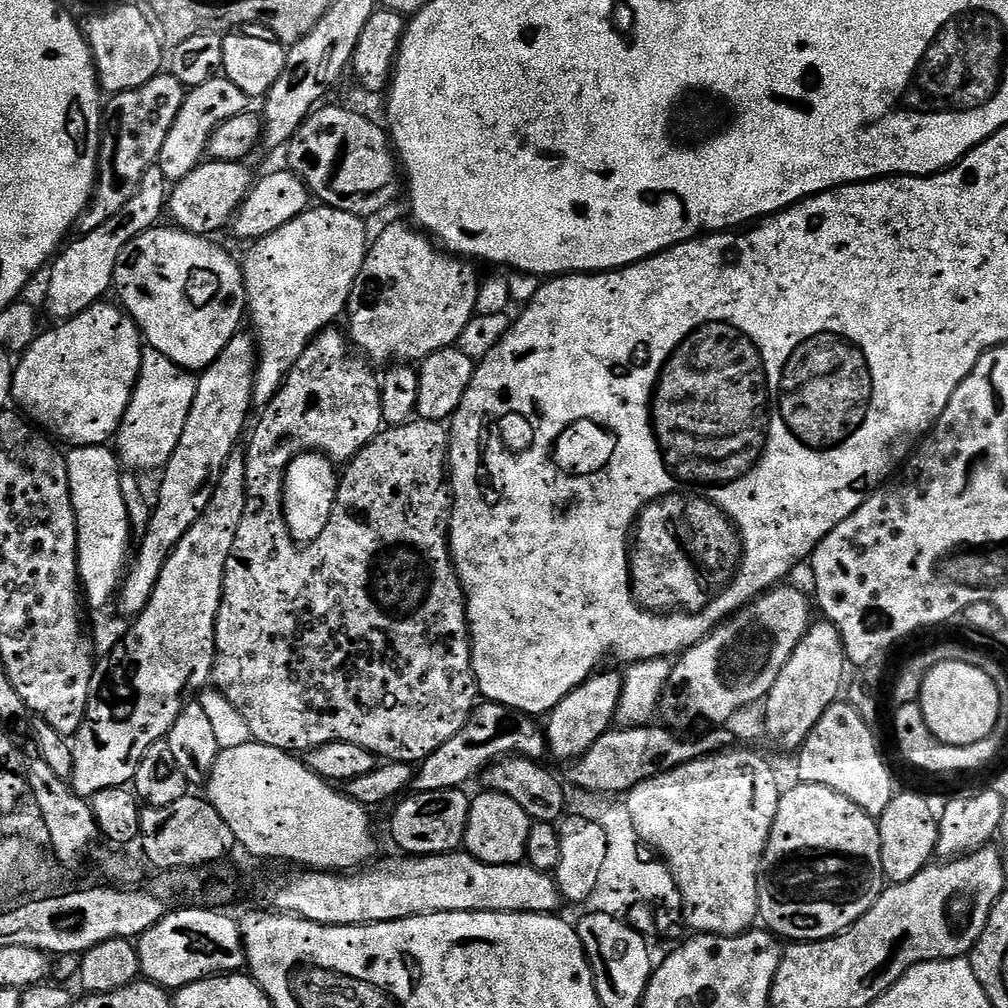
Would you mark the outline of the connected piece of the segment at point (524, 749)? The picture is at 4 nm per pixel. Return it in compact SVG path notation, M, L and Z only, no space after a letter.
M491 702L477 703L475 710L470 714L466 726L450 738L450 742L438 746L434 754L420 761L415 769L411 791L433 792L434 790L450 790L464 788L467 780L479 777L497 760L510 756L525 756L528 760L543 761L546 756L546 732L540 728L535 719L524 712L516 712L501 704Z

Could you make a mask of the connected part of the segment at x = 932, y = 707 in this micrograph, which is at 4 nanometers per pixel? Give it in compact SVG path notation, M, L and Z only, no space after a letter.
M942 662L928 671L926 674L926 682L920 689L918 689L918 696L920 696L918 697L918 703L922 710L922 714L924 715L924 725L927 726L939 740L946 742L950 746L954 746L955 748L965 748L974 742L982 742L982 738L986 738L992 732L997 731L1000 723L1000 691L996 688L996 681L990 679L990 677L982 671L980 666L970 666L966 662Z

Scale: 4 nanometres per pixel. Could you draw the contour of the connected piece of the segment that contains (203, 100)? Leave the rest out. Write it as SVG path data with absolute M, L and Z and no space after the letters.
M223 74L191 89L185 95L182 110L178 110L178 118L174 118L174 126L170 126L170 134L166 134L166 142L162 146L158 166L166 179L175 182L186 178L186 174L190 174L190 170L197 168L205 159L214 130L218 130L226 118L234 118L234 114L242 114L249 108L250 97L238 90L238 86L234 86L234 82L230 82Z

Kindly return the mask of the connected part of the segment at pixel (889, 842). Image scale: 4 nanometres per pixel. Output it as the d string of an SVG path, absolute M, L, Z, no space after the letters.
M897 791L892 797L890 806L878 818L880 826L880 849L882 850L882 870L885 881L892 884L901 884L923 868L933 863L937 855L936 843L938 842L937 813L932 813L928 800L916 792Z

